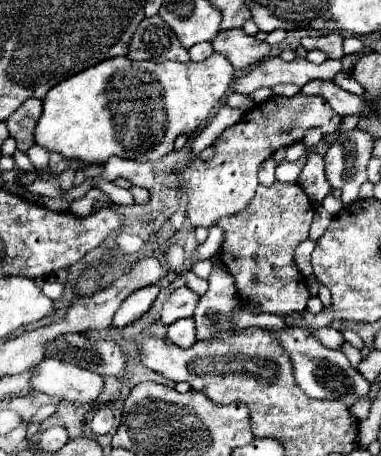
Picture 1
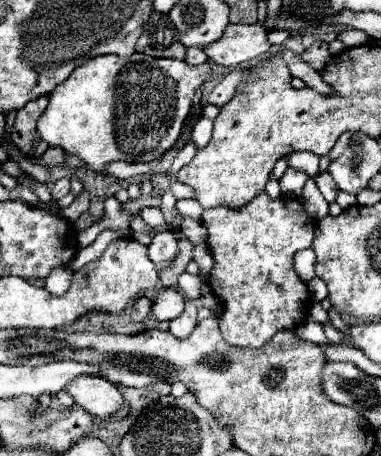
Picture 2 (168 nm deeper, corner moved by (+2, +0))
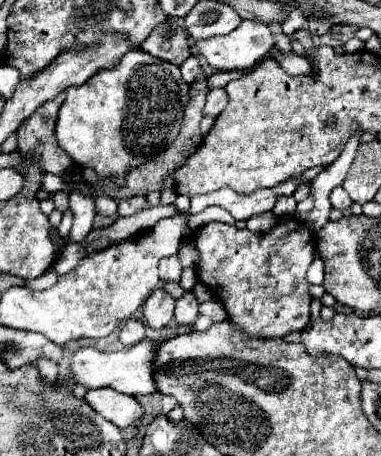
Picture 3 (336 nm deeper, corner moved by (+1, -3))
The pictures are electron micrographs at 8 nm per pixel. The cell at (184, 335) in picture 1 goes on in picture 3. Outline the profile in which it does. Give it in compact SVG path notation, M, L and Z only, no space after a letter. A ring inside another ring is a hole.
M187 291L175 303L175 321L179 325L193 325L193 321L197 319L197 305L199 305L199 301L195 299L195 295L191 291Z

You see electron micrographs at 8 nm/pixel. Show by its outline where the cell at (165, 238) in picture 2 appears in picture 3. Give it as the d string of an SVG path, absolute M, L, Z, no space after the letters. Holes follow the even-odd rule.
M177 255L163 257L163 259L159 261L159 277L161 277L163 281L179 281L181 271L183 271L183 267L181 267Z

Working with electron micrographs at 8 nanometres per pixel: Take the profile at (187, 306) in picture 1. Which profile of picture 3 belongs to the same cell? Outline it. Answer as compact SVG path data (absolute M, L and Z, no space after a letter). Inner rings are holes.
M155 289L143 305L145 309L145 323L151 329L161 329L171 323L175 299L165 289Z

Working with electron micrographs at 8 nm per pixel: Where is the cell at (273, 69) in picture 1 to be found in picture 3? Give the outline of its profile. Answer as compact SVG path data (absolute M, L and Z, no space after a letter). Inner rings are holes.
M213 89L207 93L207 103L205 103L203 113L217 117L227 107L227 101L229 101L229 97L227 97L225 89Z

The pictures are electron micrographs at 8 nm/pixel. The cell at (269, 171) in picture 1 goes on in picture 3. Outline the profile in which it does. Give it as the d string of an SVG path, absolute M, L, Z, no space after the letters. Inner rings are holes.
M287 195L287 197L277 197L277 203L275 203L275 207L271 209L273 211L273 215L277 215L277 217L289 217L289 215L293 215L295 213L295 199L291 197L291 195Z

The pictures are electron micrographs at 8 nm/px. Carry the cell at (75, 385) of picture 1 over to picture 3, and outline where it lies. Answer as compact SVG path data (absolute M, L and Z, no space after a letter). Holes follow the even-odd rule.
M89 389L83 399L91 405L91 409L121 429L137 423L143 415L143 407L135 401L135 397L117 393L115 389Z

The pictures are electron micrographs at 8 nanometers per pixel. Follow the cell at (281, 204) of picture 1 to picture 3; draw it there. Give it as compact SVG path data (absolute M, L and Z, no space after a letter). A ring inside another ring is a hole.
M281 217L277 225L267 233L251 233L247 229L237 229L227 223L209 223L193 235L195 247L201 255L197 265L197 277L205 283L215 299L219 299L227 309L227 321L241 333L249 337L275 339L285 337L293 331L303 331L309 319L309 283L305 271L315 257L315 235L305 223L295 217Z

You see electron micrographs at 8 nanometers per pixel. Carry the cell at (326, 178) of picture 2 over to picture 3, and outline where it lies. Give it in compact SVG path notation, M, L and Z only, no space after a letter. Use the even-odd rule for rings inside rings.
M335 187L335 189L331 191L329 199L331 199L331 205L337 207L337 209L347 209L347 207L351 207L351 203L353 203L353 201L349 199L349 195L345 193L343 187Z

